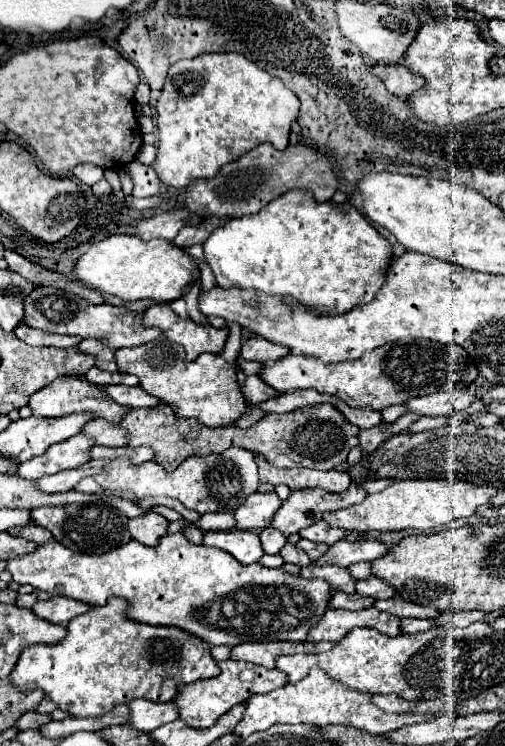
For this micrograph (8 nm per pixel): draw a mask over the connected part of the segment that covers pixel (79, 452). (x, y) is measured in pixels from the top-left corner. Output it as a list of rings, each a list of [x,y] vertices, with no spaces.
[[[77,434],[65,442],[53,444],[45,454],[35,456],[33,460],[27,460],[17,468],[17,476],[25,480],[37,480],[45,474],[55,474],[67,468],[77,468],[89,460],[89,448],[93,446],[93,440]]]

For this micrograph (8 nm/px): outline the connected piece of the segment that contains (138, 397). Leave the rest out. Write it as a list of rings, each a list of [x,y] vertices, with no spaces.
[[[103,386],[101,390],[107,392],[121,406],[139,408],[139,406],[159,406],[161,404],[157,398],[143,392],[141,386],[133,386],[133,388],[131,386]]]

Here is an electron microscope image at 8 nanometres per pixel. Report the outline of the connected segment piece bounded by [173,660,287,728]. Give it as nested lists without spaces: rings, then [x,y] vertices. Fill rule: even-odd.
[[[223,660],[219,662],[221,674],[209,680],[197,680],[193,684],[187,684],[181,688],[181,692],[175,696],[175,704],[179,708],[179,720],[183,720],[191,728],[209,728],[221,718],[225,712],[229,712],[233,706],[245,702],[253,694],[265,694],[279,686],[285,686],[287,676],[281,670],[267,670],[263,666],[255,666],[249,662],[235,662],[235,660]]]

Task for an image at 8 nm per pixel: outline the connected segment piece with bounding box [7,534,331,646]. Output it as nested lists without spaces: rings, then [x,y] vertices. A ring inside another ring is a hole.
[[[183,534],[163,536],[155,548],[131,540],[105,554],[81,554],[49,540],[39,544],[31,554],[9,558],[7,572],[11,572],[17,584],[29,584],[35,590],[49,592],[51,596],[67,596],[89,606],[103,606],[111,596],[125,598],[127,618],[153,626],[177,626],[199,636],[211,646],[237,646],[241,642],[265,640],[303,642],[307,632],[325,614],[331,596],[331,588],[325,580],[305,580],[301,576],[291,576],[281,568],[263,568],[259,564],[243,566],[223,550],[191,544]]]

